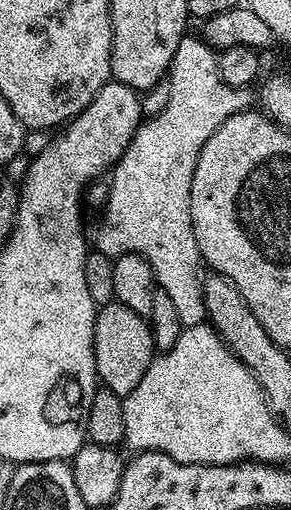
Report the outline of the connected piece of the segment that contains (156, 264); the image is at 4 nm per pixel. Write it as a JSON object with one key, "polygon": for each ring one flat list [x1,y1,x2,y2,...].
{"polygon":[[184,36,181,44,177,44,177,52,173,52,169,77,165,82,167,103,152,118,150,115,140,122,129,148,125,148,125,152,110,171,107,200,101,210,103,219,99,222,99,231,95,238,93,234,94,249,100,250,112,260,122,254,136,254,144,258,149,268,153,268,158,289,167,293,169,300,173,300,173,305,177,307,177,316,184,327,199,326,207,322,203,278,201,273,199,274,201,259,191,227,193,172,197,168,201,148,205,148,205,140,209,140,209,136,213,136,213,132,217,132,217,128,225,124,229,116,248,109,253,102,250,89,231,86,219,78,216,51,208,46,202,37,191,37]]}

